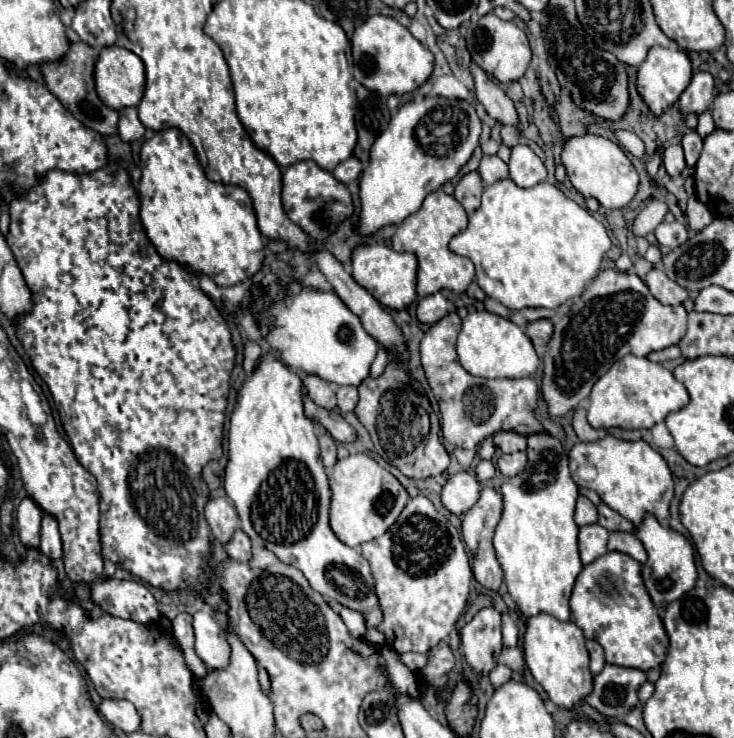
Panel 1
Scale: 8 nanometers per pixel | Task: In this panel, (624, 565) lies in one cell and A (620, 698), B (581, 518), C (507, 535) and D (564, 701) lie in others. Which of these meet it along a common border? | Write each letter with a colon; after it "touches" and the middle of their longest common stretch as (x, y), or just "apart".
A: touches (627, 666)
B: apart
C: touches (571, 593)
D: touches (579, 628)

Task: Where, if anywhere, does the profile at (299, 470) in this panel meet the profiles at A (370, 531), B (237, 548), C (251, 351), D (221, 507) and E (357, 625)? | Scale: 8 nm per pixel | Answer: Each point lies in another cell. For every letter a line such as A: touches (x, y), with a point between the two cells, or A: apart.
A: touches (329, 518)
B: touches (247, 535)
C: touches (255, 363)
D: touches (235, 509)
E: touches (361, 614)

